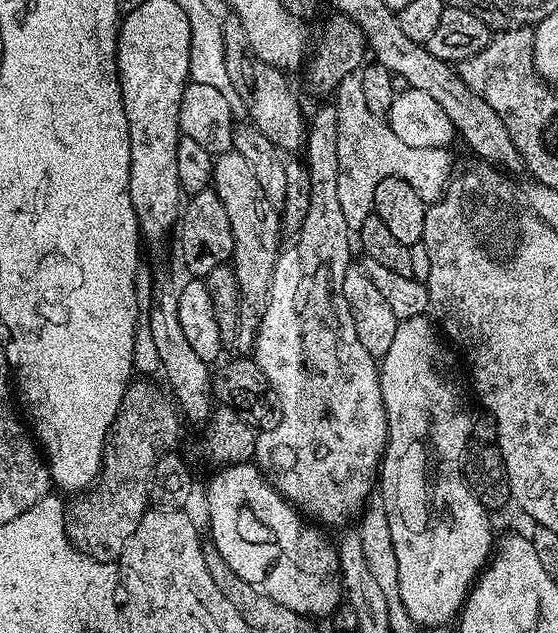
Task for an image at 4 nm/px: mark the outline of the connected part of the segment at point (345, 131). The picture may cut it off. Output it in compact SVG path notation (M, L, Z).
M359 74L342 77L334 92L335 106L338 108L338 201L342 204L342 217L346 217L349 232L359 233L362 221L373 214L372 202L378 181L386 177L402 177L406 185L414 188L414 193L422 197L426 205L436 202L453 178L452 155L448 147L419 147L406 145L394 129L390 129L381 116L370 113L362 94Z

